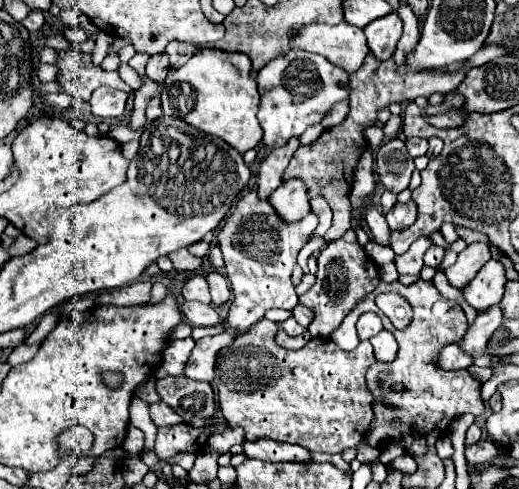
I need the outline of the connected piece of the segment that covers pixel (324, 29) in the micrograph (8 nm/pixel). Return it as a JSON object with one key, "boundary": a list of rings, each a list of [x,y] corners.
{"boundary":[[[348,22],[336,26],[326,24],[302,24],[290,28],[290,48],[306,50],[324,56],[334,66],[354,72],[366,58],[368,44],[360,28],[352,28]]]}

